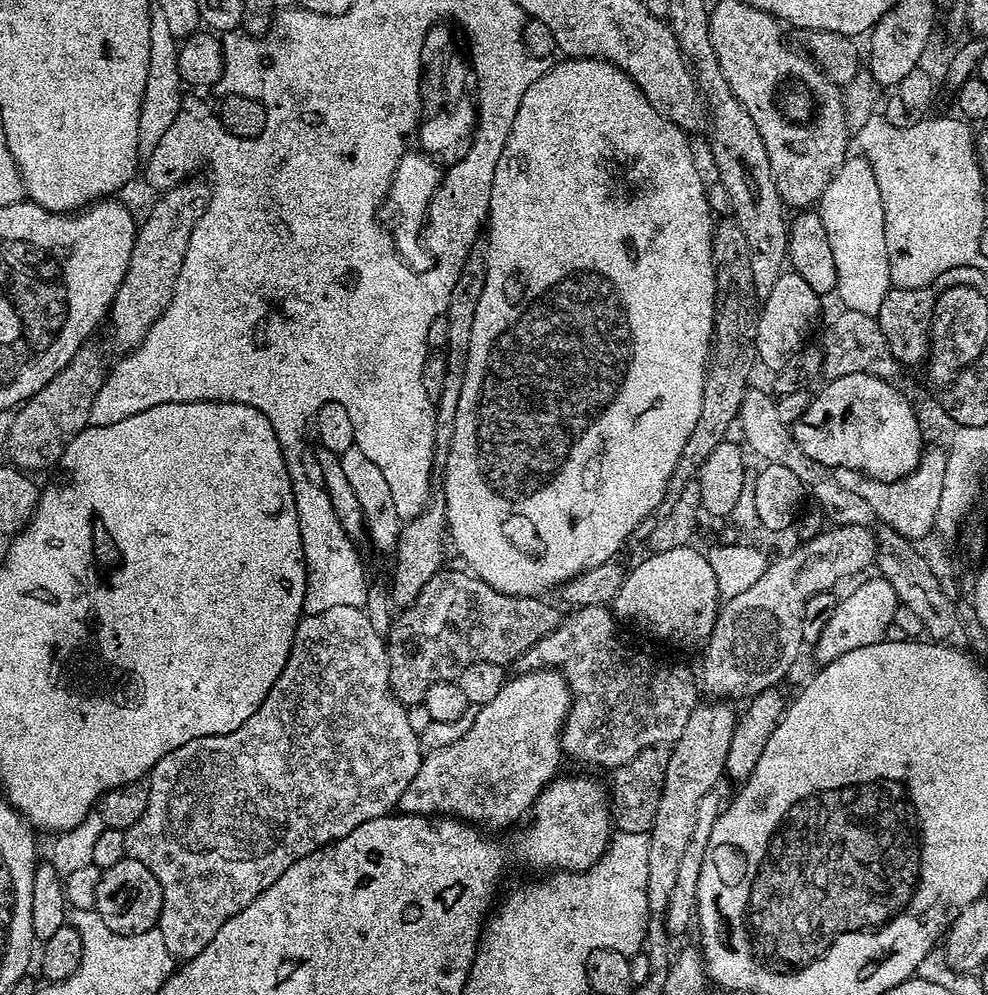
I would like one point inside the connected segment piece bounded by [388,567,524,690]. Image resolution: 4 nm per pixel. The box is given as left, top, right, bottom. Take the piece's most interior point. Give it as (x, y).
(470, 616)

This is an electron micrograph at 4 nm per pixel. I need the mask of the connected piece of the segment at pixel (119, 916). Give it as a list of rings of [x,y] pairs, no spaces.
[[[127,856],[101,871],[98,893],[95,895],[96,912],[108,929],[123,936],[153,931],[158,925],[162,908],[162,890],[154,874],[137,859]]]

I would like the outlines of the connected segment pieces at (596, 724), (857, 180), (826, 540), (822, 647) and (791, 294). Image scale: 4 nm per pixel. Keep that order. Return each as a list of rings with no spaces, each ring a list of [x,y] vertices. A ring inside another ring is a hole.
[[[588,604],[585,608],[576,608],[569,612],[572,613],[565,615],[553,632],[546,633],[518,657],[520,672],[555,668],[566,678],[572,695],[572,705],[560,732],[563,755],[573,756],[584,764],[597,764],[600,768],[611,770],[630,762],[634,754],[644,748],[668,746],[675,742],[682,730],[686,730],[686,722],[698,703],[697,673],[695,676],[686,665],[679,664],[676,660],[663,660],[644,648],[635,648],[620,633],[620,628],[616,625],[617,617],[611,607]]]
[[[852,154],[845,159],[844,165],[825,186],[818,201],[818,211],[822,226],[826,226],[826,238],[830,238],[830,250],[834,250],[836,288],[843,307],[850,312],[876,316],[893,282],[886,254],[882,194],[874,170],[863,155]]]
[[[862,525],[828,526],[809,536],[803,541],[801,548],[793,550],[789,556],[780,556],[769,563],[768,568],[748,590],[729,595],[719,605],[719,612],[714,622],[712,633],[703,645],[704,676],[702,672],[702,688],[713,692],[716,698],[732,698],[728,696],[744,696],[751,698],[760,692],[777,687],[776,683],[792,671],[792,658],[799,647],[800,625],[804,623],[804,611],[807,602],[819,592],[832,590],[839,580],[847,576],[856,576],[863,568],[873,567],[877,559],[877,537],[871,527]]]
[[[885,578],[868,580],[860,584],[844,601],[837,603],[828,613],[819,629],[819,636],[814,643],[814,656],[821,665],[836,660],[850,650],[858,650],[862,646],[879,644],[889,635],[893,627],[892,619],[896,614],[898,599],[894,586]]]
[[[791,270],[781,273],[778,282],[765,295],[757,317],[756,351],[762,364],[776,372],[799,351],[806,332],[820,312],[820,300],[821,295],[812,290],[801,275]]]

